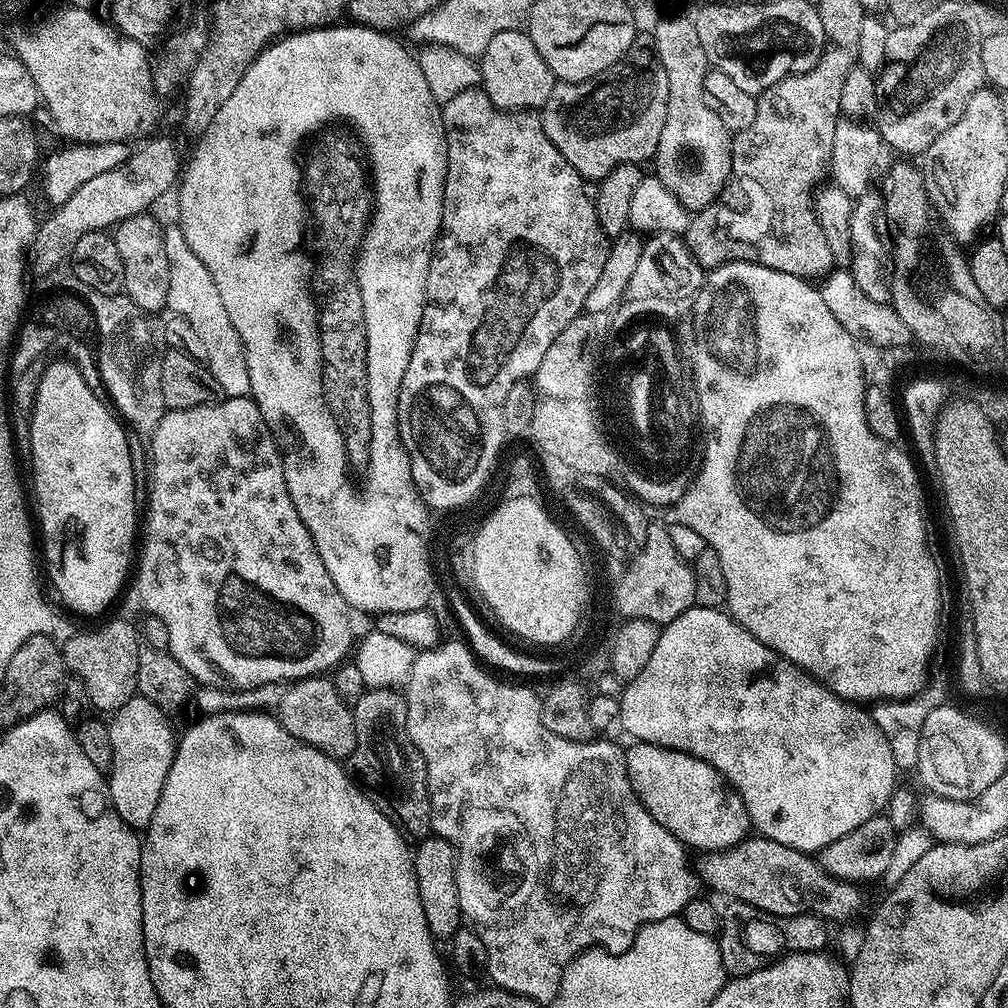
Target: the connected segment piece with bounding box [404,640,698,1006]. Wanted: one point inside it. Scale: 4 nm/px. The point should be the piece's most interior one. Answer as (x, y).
(556, 855)

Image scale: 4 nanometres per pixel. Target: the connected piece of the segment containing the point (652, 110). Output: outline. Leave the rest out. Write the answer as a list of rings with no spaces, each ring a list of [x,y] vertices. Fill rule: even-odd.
[[[633,47],[630,58],[619,60],[614,66],[602,70],[602,74],[594,74],[594,78],[556,83],[550,98],[546,98],[542,109],[546,138],[562,150],[562,158],[566,158],[585,181],[598,182],[619,164],[643,165],[644,160],[651,161],[658,150],[658,138],[662,138],[668,109],[666,70],[651,47],[640,47]]]

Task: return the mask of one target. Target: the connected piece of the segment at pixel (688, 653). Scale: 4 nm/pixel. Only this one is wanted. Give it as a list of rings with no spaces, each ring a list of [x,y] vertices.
[[[693,606],[669,624],[663,625],[658,646],[654,646],[654,655],[650,657],[650,662],[646,662],[646,667],[643,668],[642,674],[638,674],[638,678],[627,681],[624,694],[619,697],[619,701],[619,727],[624,727],[632,735],[633,741],[657,744],[663,748],[685,752],[714,766],[714,770],[718,770],[742,798],[751,827],[767,840],[782,842],[782,846],[790,846],[799,852],[818,854],[826,846],[830,846],[830,842],[842,838],[842,834],[850,834],[850,830],[862,826],[862,822],[866,822],[871,816],[881,815],[887,809],[888,799],[898,784],[896,781],[898,769],[884,737],[885,729],[875,724],[871,711],[863,712],[860,709],[863,707],[859,703],[835,696],[825,684],[821,684],[809,672],[805,672],[786,657],[770,650],[770,646],[758,642],[758,638],[754,638],[750,630],[746,630],[737,620],[733,620],[727,611],[718,608]]]

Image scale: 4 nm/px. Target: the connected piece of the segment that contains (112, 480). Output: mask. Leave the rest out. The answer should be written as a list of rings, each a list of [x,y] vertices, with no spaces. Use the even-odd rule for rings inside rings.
[[[71,359],[52,360],[38,384],[36,400],[30,413],[32,425],[28,428],[28,444],[32,447],[30,492],[36,495],[34,512],[38,517],[39,535],[40,532],[44,535],[42,556],[48,559],[48,576],[61,602],[70,611],[81,612],[84,616],[96,616],[115,602],[124,579],[127,576],[129,579],[134,564],[132,543],[138,540],[138,506],[134,502],[132,473],[134,461],[126,442],[125,425],[118,419],[117,413],[98,397],[96,390],[86,386]]]

